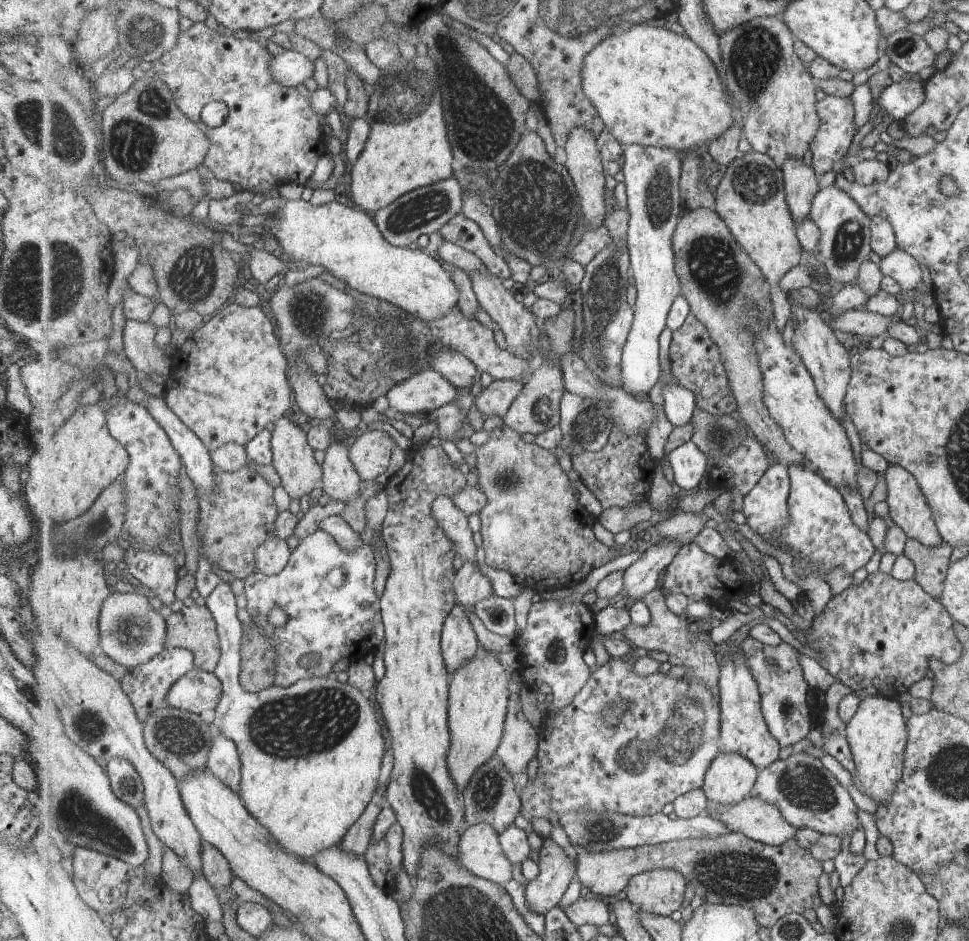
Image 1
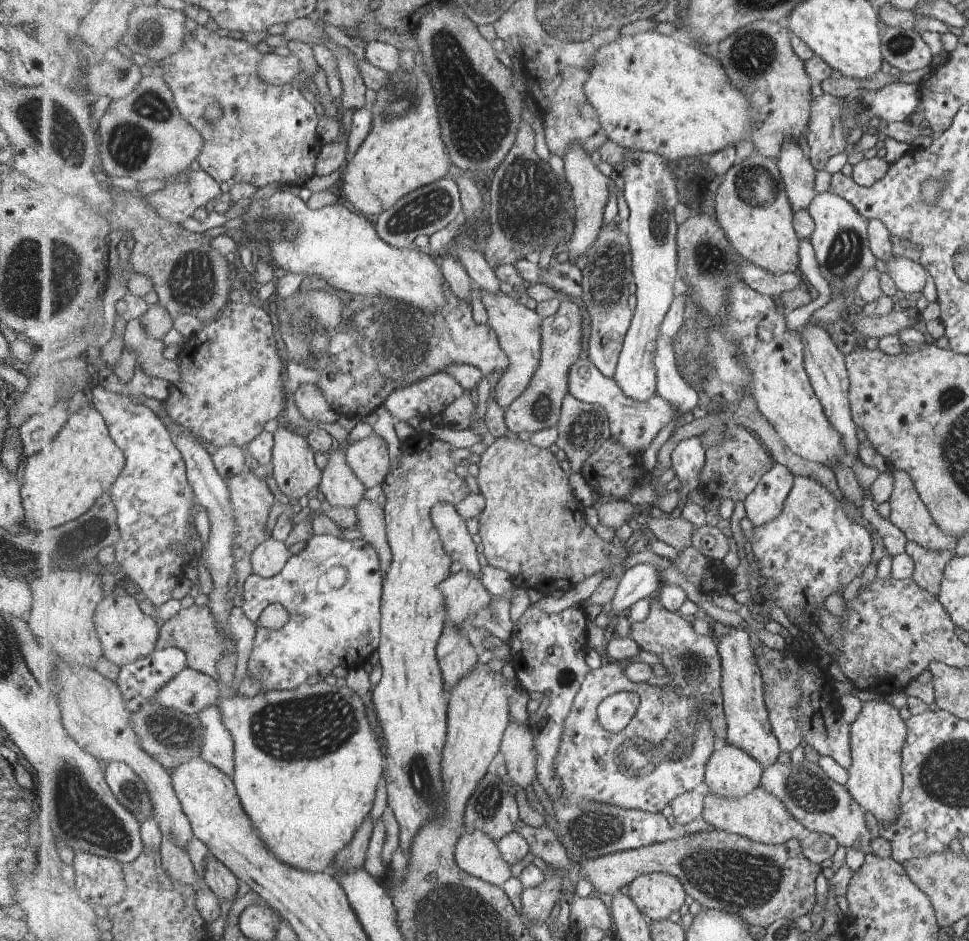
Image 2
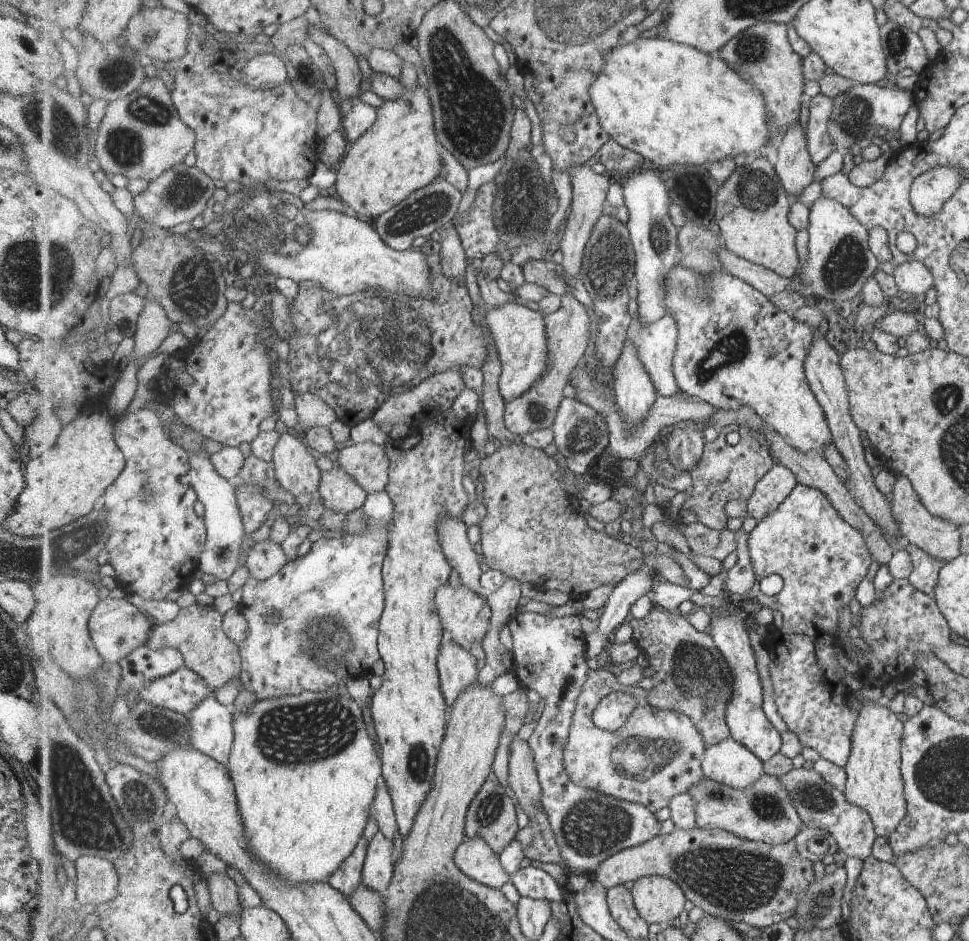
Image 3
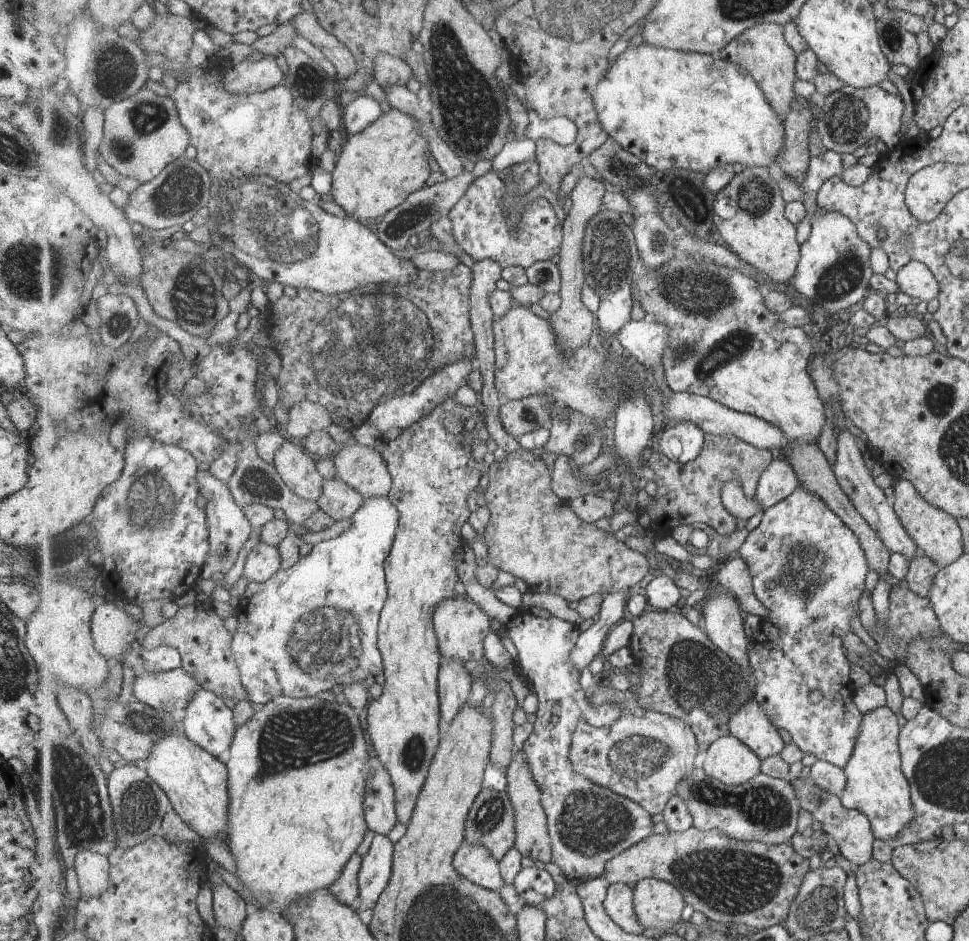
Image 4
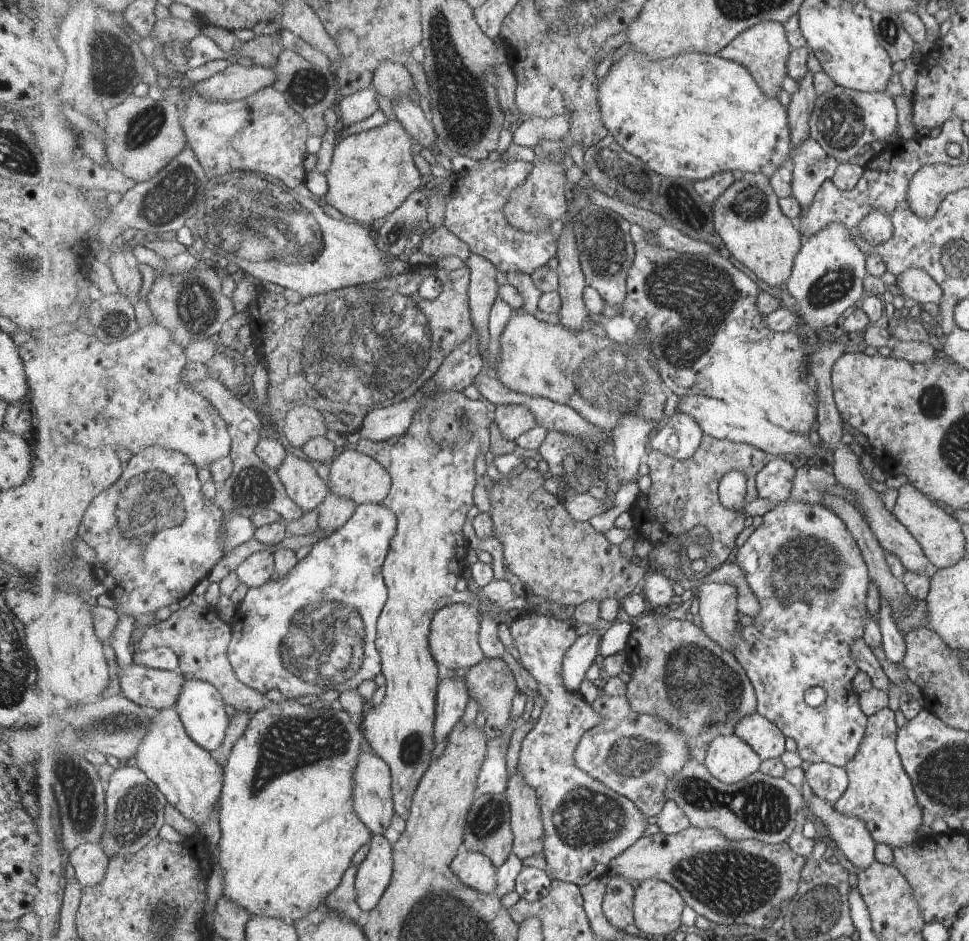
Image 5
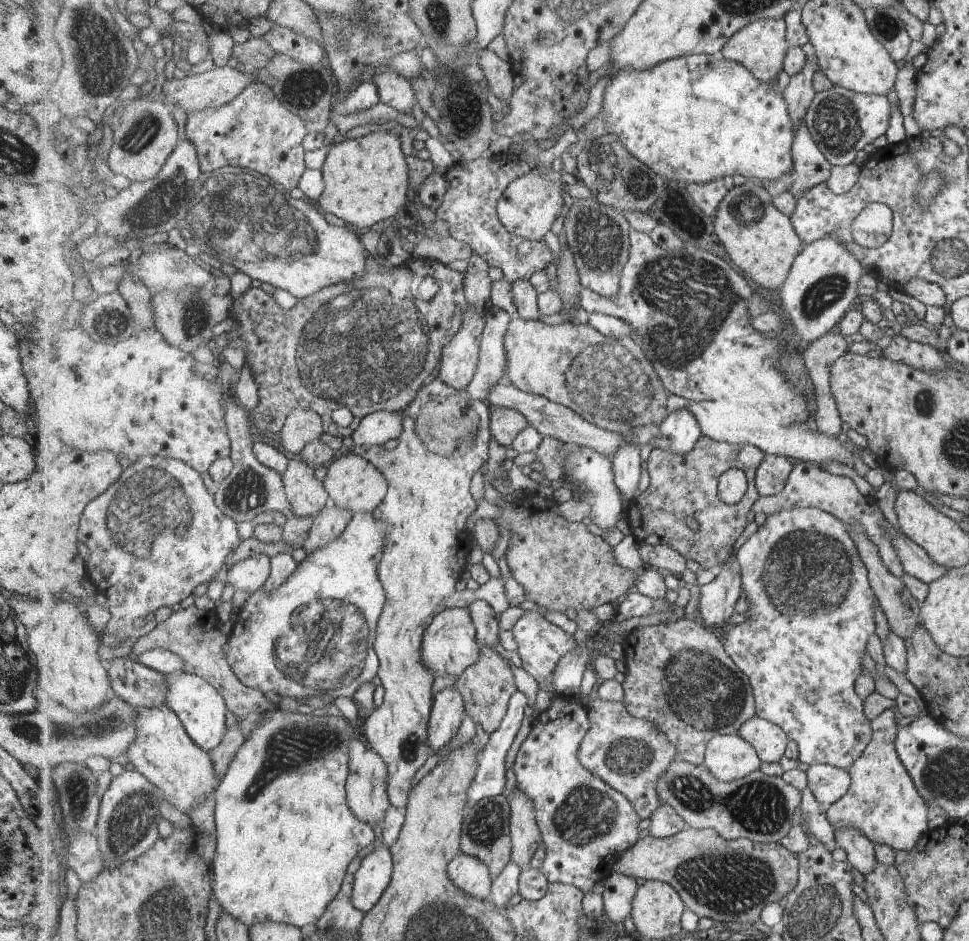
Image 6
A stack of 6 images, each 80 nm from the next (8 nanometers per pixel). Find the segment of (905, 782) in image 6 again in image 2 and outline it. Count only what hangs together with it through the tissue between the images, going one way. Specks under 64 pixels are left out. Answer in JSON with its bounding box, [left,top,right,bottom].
[847,695,905,825]

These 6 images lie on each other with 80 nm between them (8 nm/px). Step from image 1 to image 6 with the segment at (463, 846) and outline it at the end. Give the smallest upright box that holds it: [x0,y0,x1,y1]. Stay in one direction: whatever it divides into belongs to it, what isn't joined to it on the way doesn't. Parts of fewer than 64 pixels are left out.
[448,852,494,899]

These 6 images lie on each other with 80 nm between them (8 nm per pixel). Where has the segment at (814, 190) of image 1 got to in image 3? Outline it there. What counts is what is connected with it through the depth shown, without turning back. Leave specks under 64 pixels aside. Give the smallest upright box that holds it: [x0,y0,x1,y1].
[776,127,818,202]

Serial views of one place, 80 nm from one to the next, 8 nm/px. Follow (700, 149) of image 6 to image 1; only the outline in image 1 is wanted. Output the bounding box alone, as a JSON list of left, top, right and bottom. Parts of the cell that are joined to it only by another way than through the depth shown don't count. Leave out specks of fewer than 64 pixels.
[583,23,736,152]

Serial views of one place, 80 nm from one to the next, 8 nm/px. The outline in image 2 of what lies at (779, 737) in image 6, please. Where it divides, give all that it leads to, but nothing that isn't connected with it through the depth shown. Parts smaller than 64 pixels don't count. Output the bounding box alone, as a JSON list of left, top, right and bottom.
[717,628,780,766]

